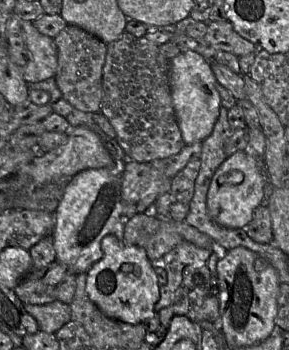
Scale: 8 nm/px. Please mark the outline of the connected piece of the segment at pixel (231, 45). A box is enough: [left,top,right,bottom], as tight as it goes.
[196,21,258,62]

